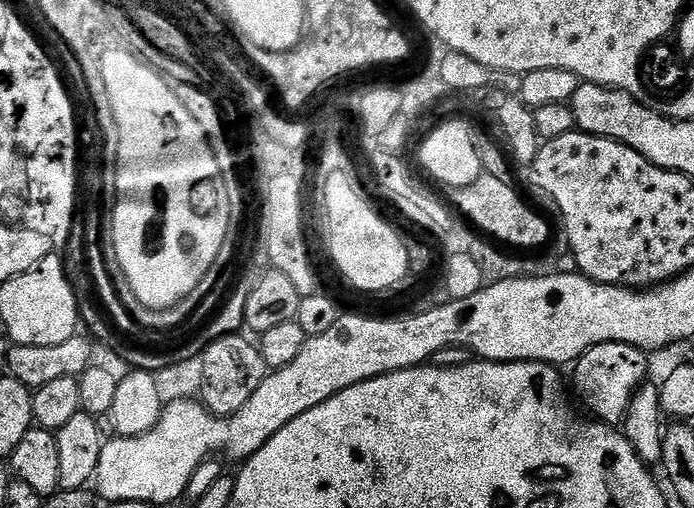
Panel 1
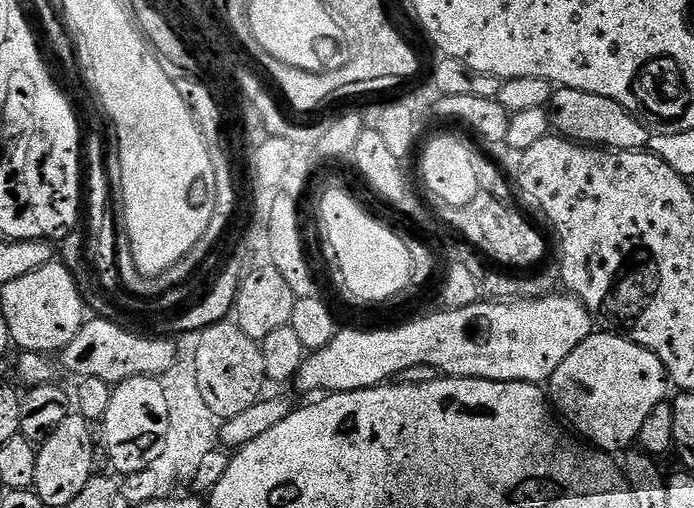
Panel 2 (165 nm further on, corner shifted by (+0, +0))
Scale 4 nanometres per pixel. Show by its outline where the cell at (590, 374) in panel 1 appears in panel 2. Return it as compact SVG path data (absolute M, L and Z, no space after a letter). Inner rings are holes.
M603 331L588 336L574 351L566 354L562 366L558 366L551 380L547 381L546 388L555 411L565 421L568 419L593 449L605 454L620 454L639 441L642 422L646 422L646 417L650 415L650 410L654 410L654 406L665 403L667 396L664 395L670 389L670 381L662 362L650 350L641 344L635 344L623 334Z

